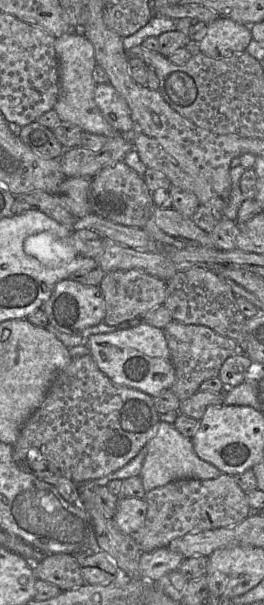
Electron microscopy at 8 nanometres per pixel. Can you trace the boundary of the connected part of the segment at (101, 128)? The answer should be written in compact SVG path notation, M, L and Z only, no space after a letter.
M74 31L56 38L54 46L59 64L59 95L53 109L61 120L73 123L84 132L103 135L108 139L121 134L106 121L94 101L96 84L93 70L97 63L92 43L81 31Z

